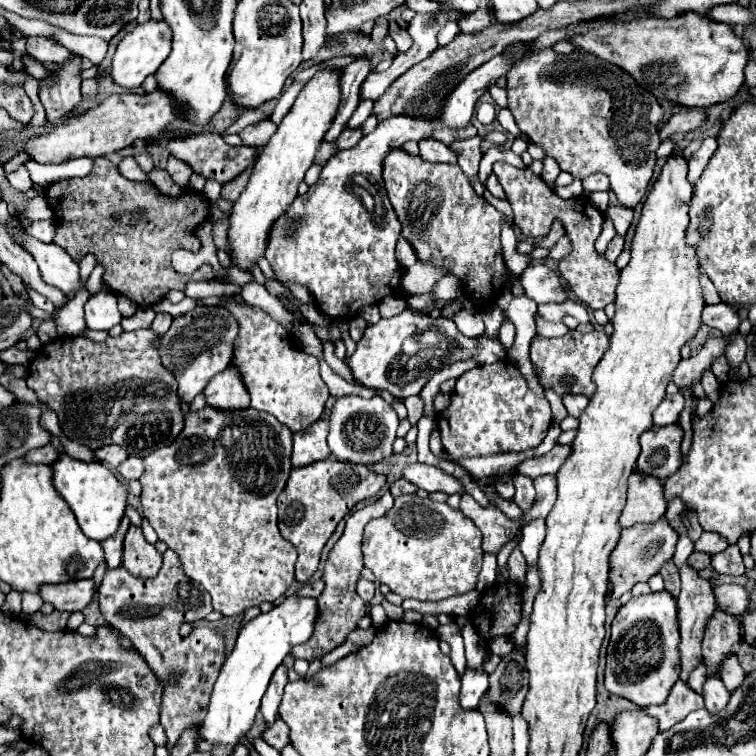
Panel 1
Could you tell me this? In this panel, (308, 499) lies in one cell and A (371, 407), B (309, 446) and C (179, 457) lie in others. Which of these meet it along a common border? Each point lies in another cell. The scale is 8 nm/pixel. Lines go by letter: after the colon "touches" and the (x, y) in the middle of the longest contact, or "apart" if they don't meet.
A: touches (348, 461)
B: touches (312, 462)
C: touches (279, 527)

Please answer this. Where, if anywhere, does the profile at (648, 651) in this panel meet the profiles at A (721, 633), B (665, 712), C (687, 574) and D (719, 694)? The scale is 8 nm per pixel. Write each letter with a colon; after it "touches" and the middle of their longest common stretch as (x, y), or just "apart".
A: apart
B: touches (667, 695)
C: touches (680, 638)
D: apart

